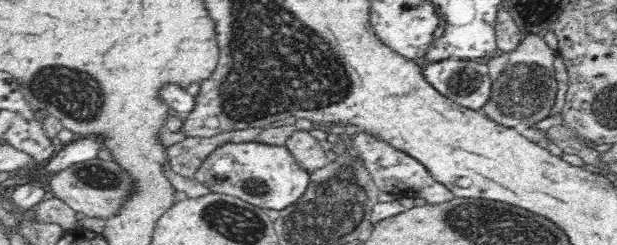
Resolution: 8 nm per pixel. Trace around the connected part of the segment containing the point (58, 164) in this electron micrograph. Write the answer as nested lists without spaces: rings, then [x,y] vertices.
[[[95,136],[69,142],[56,156],[50,158],[44,167],[49,170],[49,174],[54,174],[71,164],[93,159],[103,149],[103,144],[100,142],[101,140]]]

